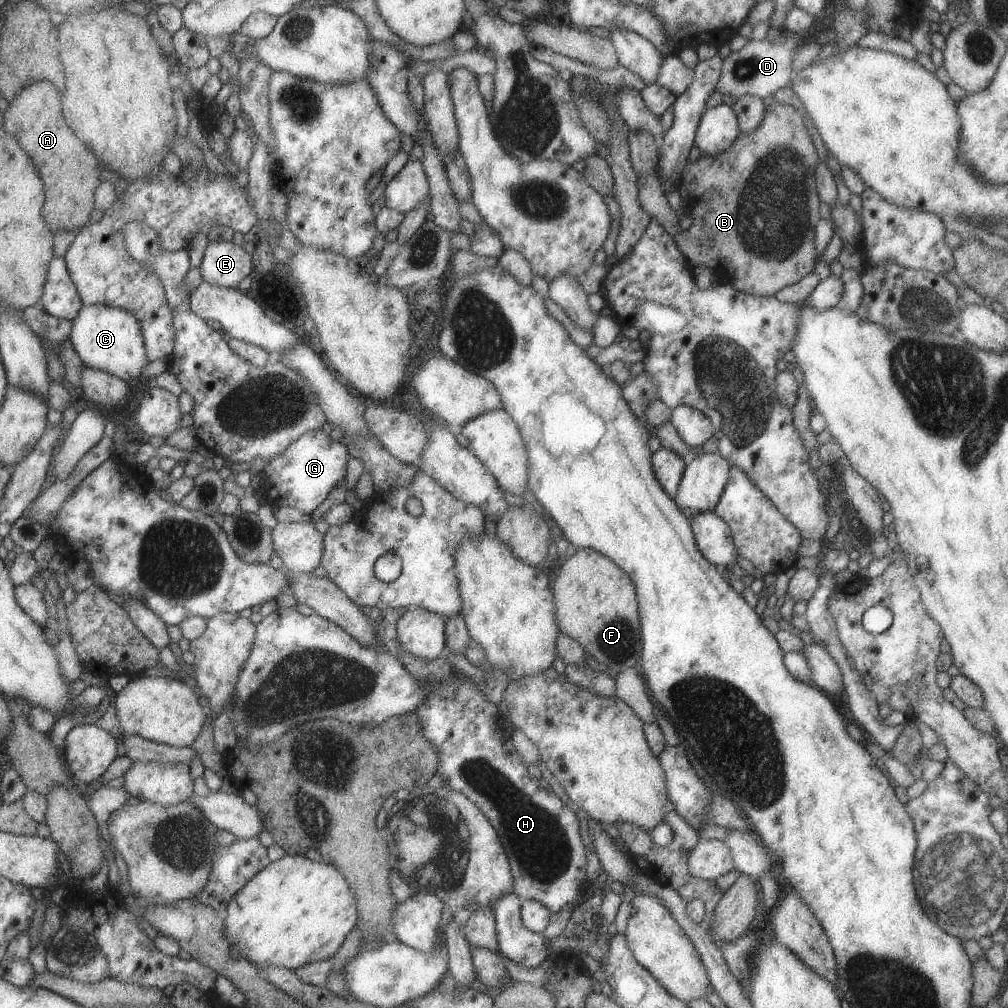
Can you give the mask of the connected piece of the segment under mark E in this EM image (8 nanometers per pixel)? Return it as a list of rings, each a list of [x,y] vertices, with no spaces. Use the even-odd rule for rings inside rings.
[[[212,241],[204,249],[199,269],[202,280],[219,287],[237,288],[251,273],[252,262],[242,246],[231,241]]]

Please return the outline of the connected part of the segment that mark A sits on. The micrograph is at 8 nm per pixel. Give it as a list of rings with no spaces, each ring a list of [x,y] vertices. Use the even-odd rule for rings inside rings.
[[[32,81],[21,87],[16,96],[3,110],[3,130],[13,138],[37,169],[43,186],[44,204],[41,206],[41,217],[49,231],[77,231],[86,225],[94,206],[94,191],[105,177],[104,171],[99,171],[98,159],[92,151],[83,145],[77,136],[69,129],[62,116],[61,94],[47,81]]]

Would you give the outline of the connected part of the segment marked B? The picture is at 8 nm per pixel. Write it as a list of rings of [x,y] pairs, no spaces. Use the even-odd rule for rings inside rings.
[[[773,102],[773,104],[765,107],[765,111],[761,120],[761,123],[756,126],[755,130],[749,133],[739,132],[738,136],[733,140],[733,143],[721,153],[715,155],[700,155],[697,160],[691,162],[690,160],[685,164],[683,171],[681,172],[680,183],[685,186],[688,193],[688,212],[691,216],[692,224],[689,229],[685,231],[687,236],[697,236],[695,240],[683,240],[677,241],[676,246],[679,250],[685,250],[682,252],[682,256],[690,263],[691,267],[695,265],[702,265],[709,268],[716,278],[723,284],[729,284],[733,286],[734,290],[740,291],[747,295],[754,295],[755,297],[771,297],[778,290],[797,283],[807,274],[814,270],[814,261],[816,260],[816,253],[814,250],[814,229],[817,222],[820,220],[818,216],[818,209],[820,201],[816,192],[815,168],[820,162],[816,154],[816,150],[813,147],[813,142],[809,134],[807,134],[807,128],[803,124],[803,113],[800,109],[795,108],[791,104],[780,104]],[[761,272],[765,274],[763,282],[761,284],[747,284],[749,282],[749,276],[753,278],[759,278]]]

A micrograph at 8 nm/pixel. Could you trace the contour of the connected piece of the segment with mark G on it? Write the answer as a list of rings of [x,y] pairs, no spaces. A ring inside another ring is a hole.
[[[322,429],[305,432],[295,442],[291,442],[283,452],[265,461],[261,472],[265,474],[259,482],[263,504],[276,509],[279,506],[297,508],[308,515],[325,500],[329,491],[345,480],[345,465],[350,455],[346,445],[333,442]]]

